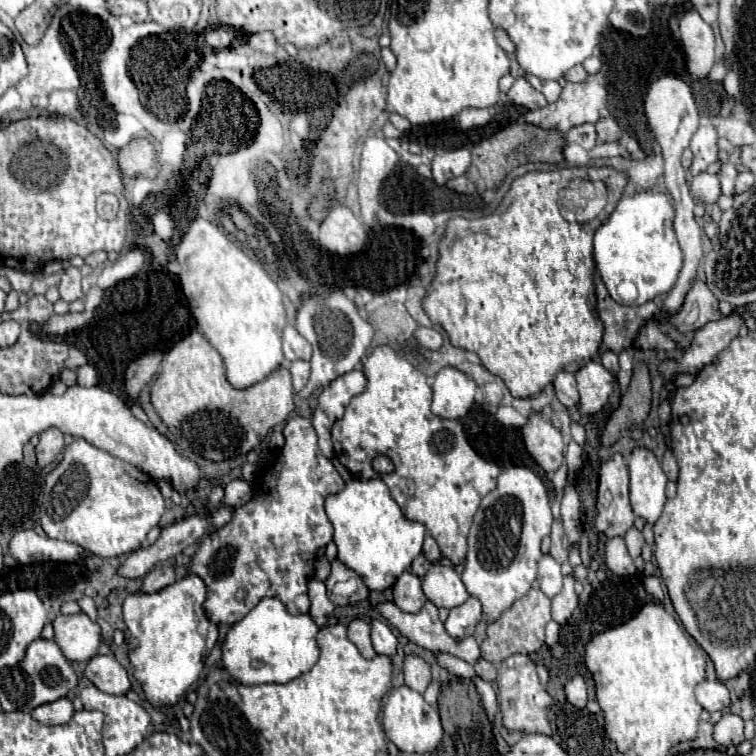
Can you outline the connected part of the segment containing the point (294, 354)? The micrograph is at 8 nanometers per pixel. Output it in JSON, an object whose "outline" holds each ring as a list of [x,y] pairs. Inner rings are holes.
{"outline":[[[287,325],[283,331],[283,353],[289,361],[295,359],[303,359],[309,361],[311,359],[311,345],[307,343],[305,337],[301,337],[293,325]]]}

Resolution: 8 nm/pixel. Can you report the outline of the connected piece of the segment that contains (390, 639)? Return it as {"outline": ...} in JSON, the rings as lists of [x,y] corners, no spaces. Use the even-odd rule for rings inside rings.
{"outline":[[[377,619],[371,621],[371,641],[375,651],[381,655],[395,655],[397,651],[397,637],[391,633],[391,629],[385,623]]]}

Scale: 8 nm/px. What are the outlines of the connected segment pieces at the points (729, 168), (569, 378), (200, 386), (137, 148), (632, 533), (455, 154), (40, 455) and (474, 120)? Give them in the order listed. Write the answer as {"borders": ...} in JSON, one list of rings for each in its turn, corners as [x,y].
{"borders":[[[[721,163],[721,169],[719,169],[717,177],[719,177],[723,193],[725,195],[733,195],[733,183],[735,183],[735,177],[737,177],[735,165],[733,163]]],[[[561,371],[561,373],[555,377],[553,385],[555,385],[555,395],[557,395],[557,399],[559,399],[565,407],[573,409],[573,407],[579,403],[579,393],[577,393],[577,383],[575,383],[575,375],[573,375],[573,373]]],[[[193,331],[187,337],[183,337],[175,347],[171,347],[169,353],[163,357],[163,371],[157,375],[153,389],[151,389],[151,403],[163,423],[171,429],[175,435],[175,443],[183,449],[191,449],[205,459],[213,461],[223,461],[235,455],[243,455],[251,449],[255,449],[263,437],[279,423],[287,421],[287,417],[293,413],[293,385],[291,385],[291,373],[285,365],[277,367],[267,379],[247,387],[247,389],[235,389],[227,381],[225,375],[225,365],[217,349],[199,333]]],[[[133,139],[127,147],[119,149],[119,167],[125,177],[155,177],[159,173],[159,161],[147,139]]],[[[631,527],[631,529],[627,531],[627,535],[625,535],[625,543],[627,543],[629,555],[631,555],[633,559],[635,559],[635,557],[639,557],[639,555],[641,555],[641,547],[643,547],[643,543],[645,543],[643,533],[641,533],[639,529]]],[[[453,149],[453,151],[443,151],[435,155],[435,159],[431,163],[435,183],[445,185],[449,179],[463,175],[467,171],[469,163],[471,163],[471,157],[469,157],[467,149]]],[[[51,427],[51,429],[43,431],[43,433],[39,435],[39,443],[37,443],[37,447],[35,447],[37,463],[39,463],[41,467],[53,463],[53,461],[57,459],[57,455],[61,453],[63,445],[65,445],[65,443],[63,443],[63,433],[61,433],[59,429]]],[[[463,109],[459,113],[461,129],[471,129],[471,127],[487,125],[489,119],[491,119],[491,111],[489,109]]]]}

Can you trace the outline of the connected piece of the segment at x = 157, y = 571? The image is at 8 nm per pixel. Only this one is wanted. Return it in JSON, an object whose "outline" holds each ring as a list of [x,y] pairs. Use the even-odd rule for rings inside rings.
{"outline":[[[159,565],[159,567],[155,567],[151,573],[145,575],[141,591],[145,591],[145,593],[155,593],[155,591],[171,585],[173,581],[177,581],[177,571],[175,571],[175,567],[173,567],[173,565]]]}

